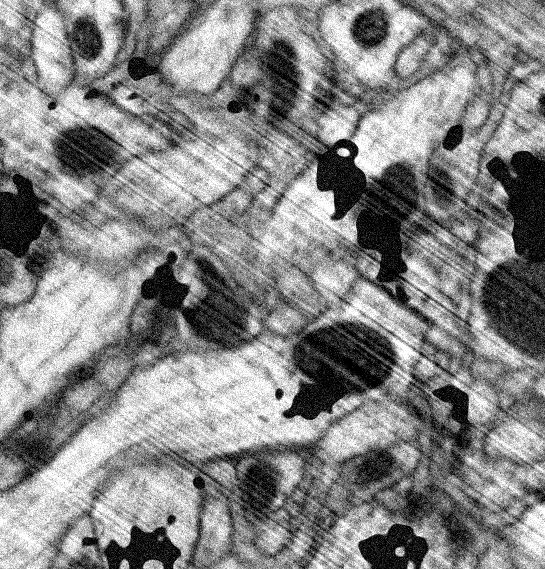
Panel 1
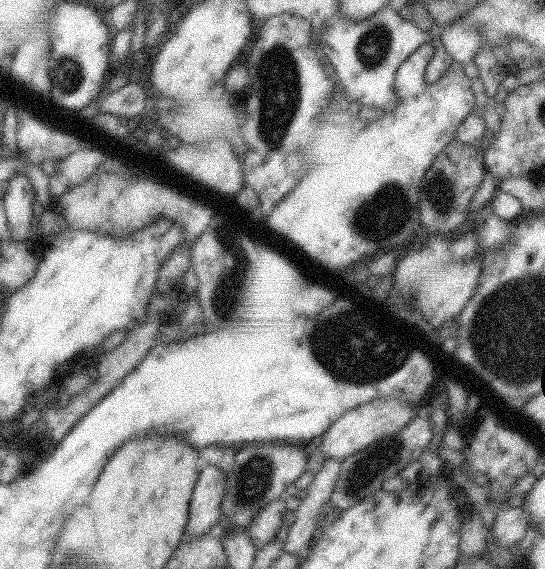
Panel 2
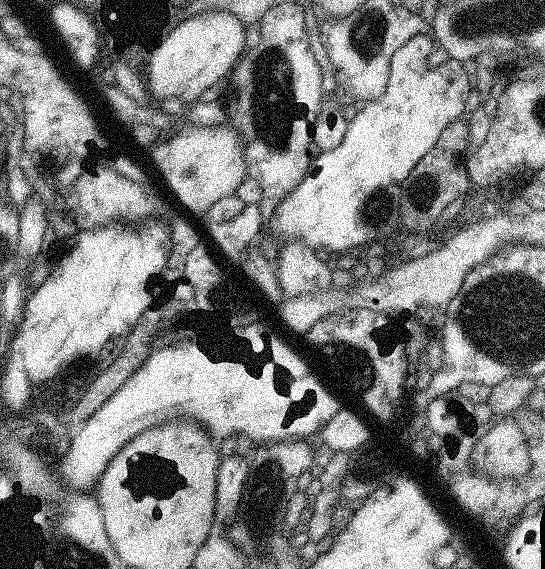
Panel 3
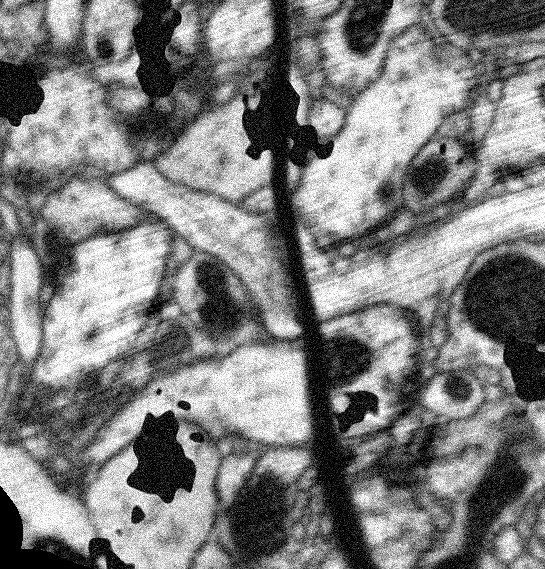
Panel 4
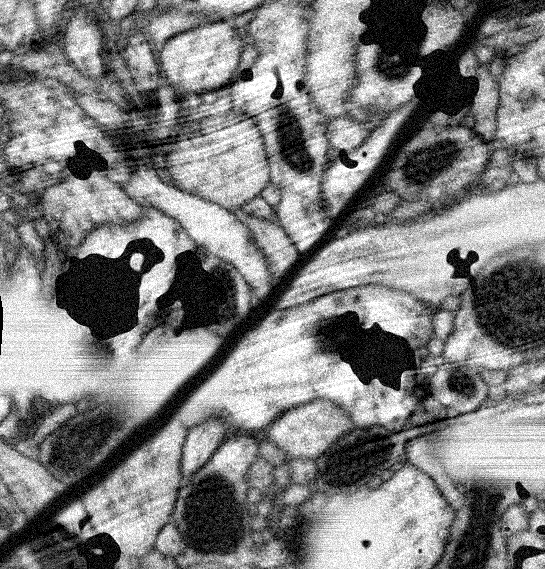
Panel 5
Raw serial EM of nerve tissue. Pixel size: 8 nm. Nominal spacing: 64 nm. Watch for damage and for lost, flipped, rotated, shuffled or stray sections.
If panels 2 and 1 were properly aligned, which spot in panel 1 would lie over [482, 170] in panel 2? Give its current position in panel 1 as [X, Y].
[479, 160]

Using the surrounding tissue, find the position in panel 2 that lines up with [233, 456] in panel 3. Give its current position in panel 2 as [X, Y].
[216, 455]

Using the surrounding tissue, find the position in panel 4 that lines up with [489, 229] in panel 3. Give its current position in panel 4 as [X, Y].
[493, 210]

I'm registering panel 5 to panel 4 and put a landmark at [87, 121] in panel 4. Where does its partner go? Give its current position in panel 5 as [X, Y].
[79, 124]

